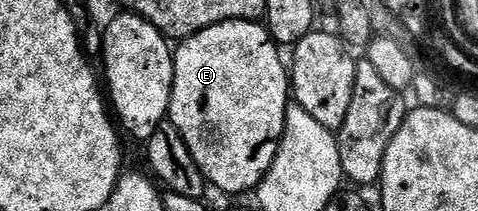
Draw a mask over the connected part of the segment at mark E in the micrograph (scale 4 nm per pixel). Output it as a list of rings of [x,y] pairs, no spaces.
[[[231,19],[207,27],[175,48],[168,119],[184,138],[197,169],[228,195],[255,192],[267,177],[280,147],[290,106],[290,71],[285,60],[280,60],[280,52],[267,26],[251,19]]]

